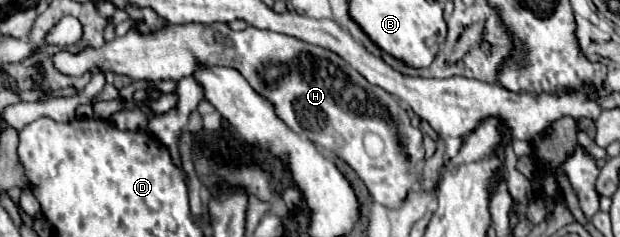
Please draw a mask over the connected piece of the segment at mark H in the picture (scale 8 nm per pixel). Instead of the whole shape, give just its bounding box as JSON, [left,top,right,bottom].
[51,23,423,207]

